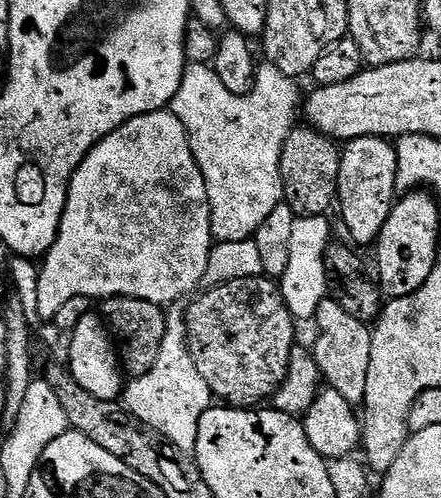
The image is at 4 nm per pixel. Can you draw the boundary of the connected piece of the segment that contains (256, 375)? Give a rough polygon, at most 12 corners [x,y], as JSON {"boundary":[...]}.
{"boundary":[[266,275],[208,287],[185,308],[212,397],[272,399],[297,321]]}

